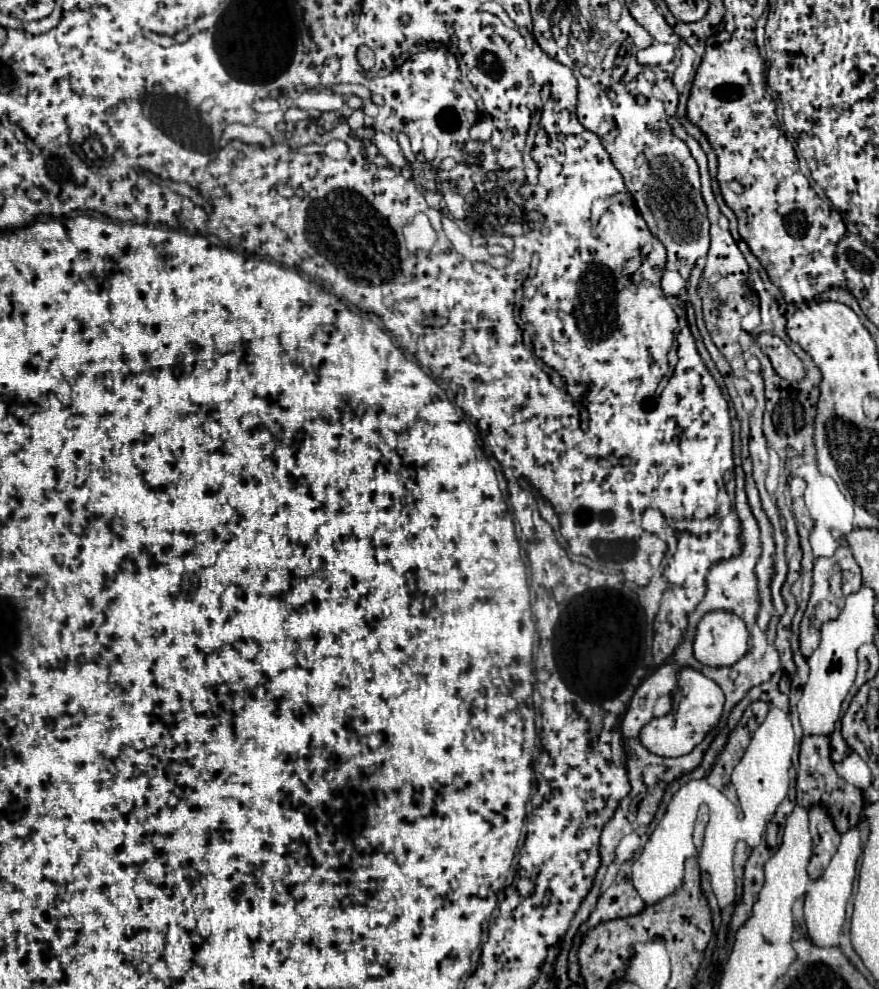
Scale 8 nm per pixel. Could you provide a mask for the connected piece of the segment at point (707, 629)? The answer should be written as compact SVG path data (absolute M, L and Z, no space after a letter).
M714 611L702 619L694 637L694 657L700 663L708 667L728 667L746 655L750 633L738 617Z

